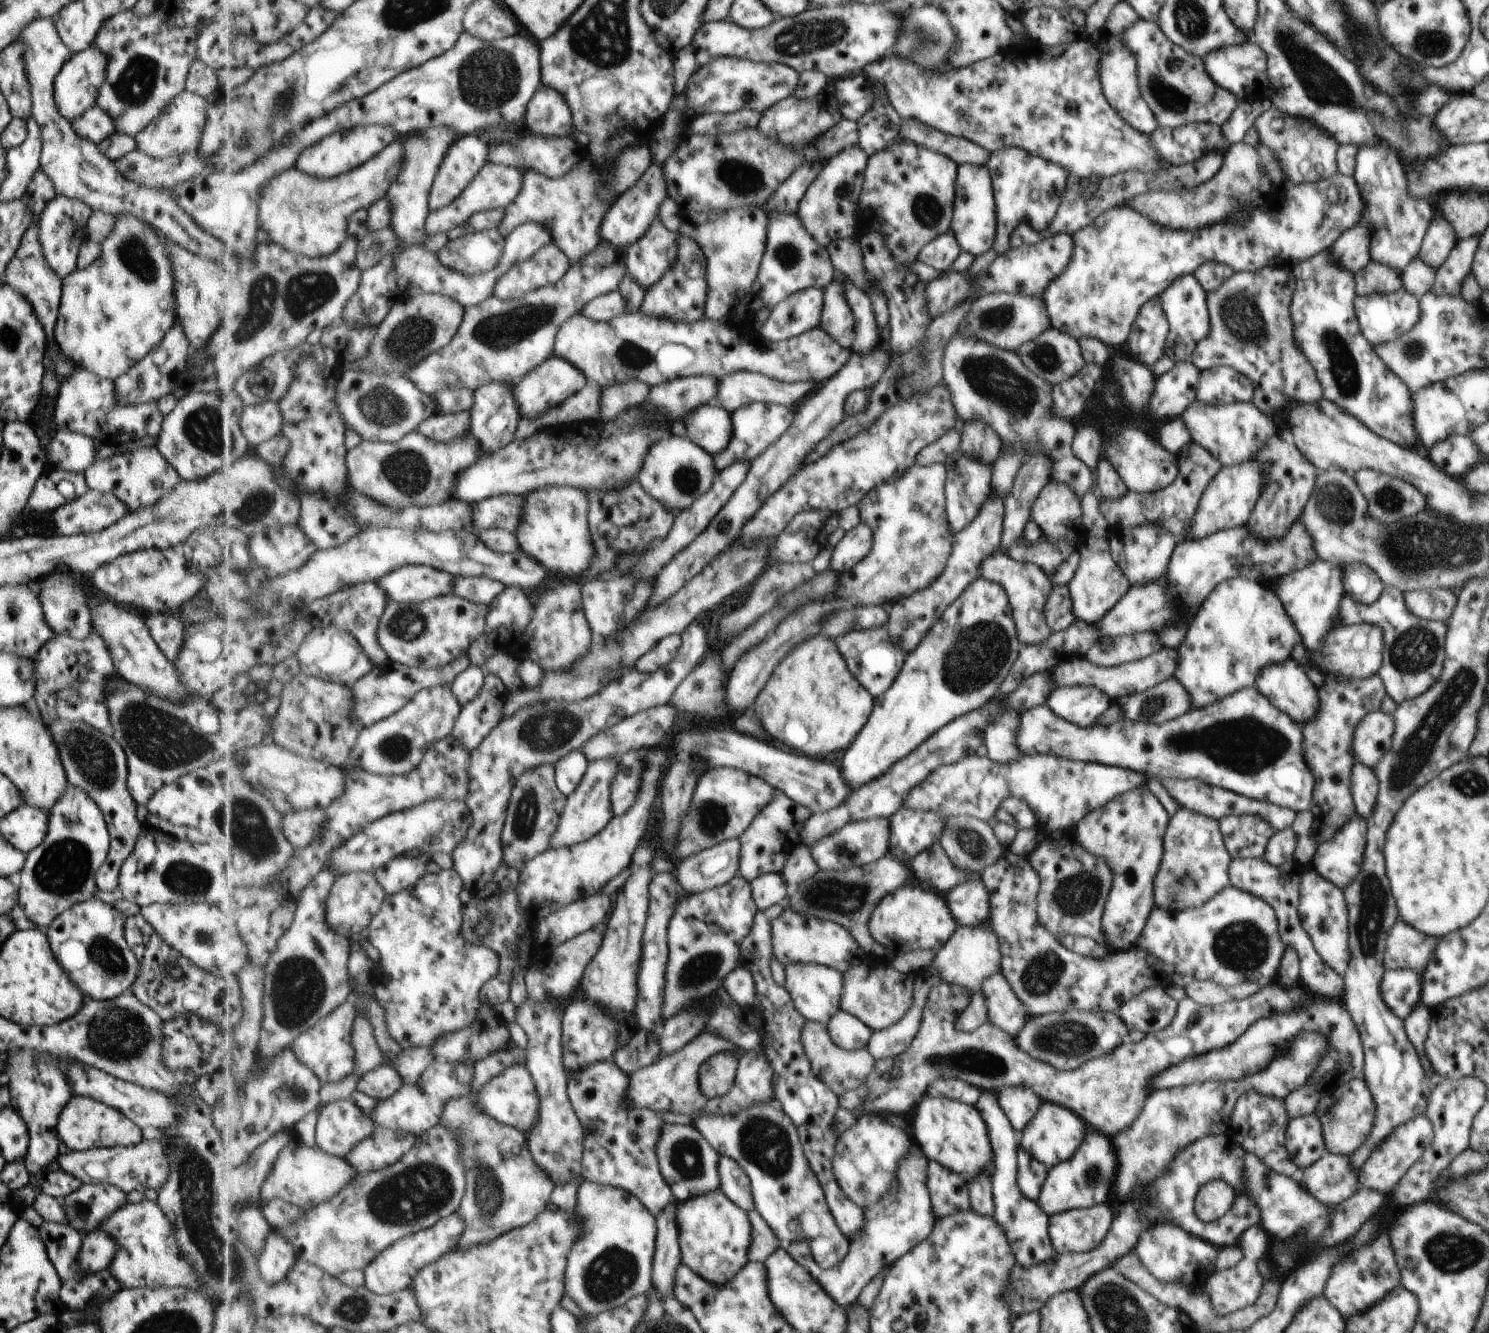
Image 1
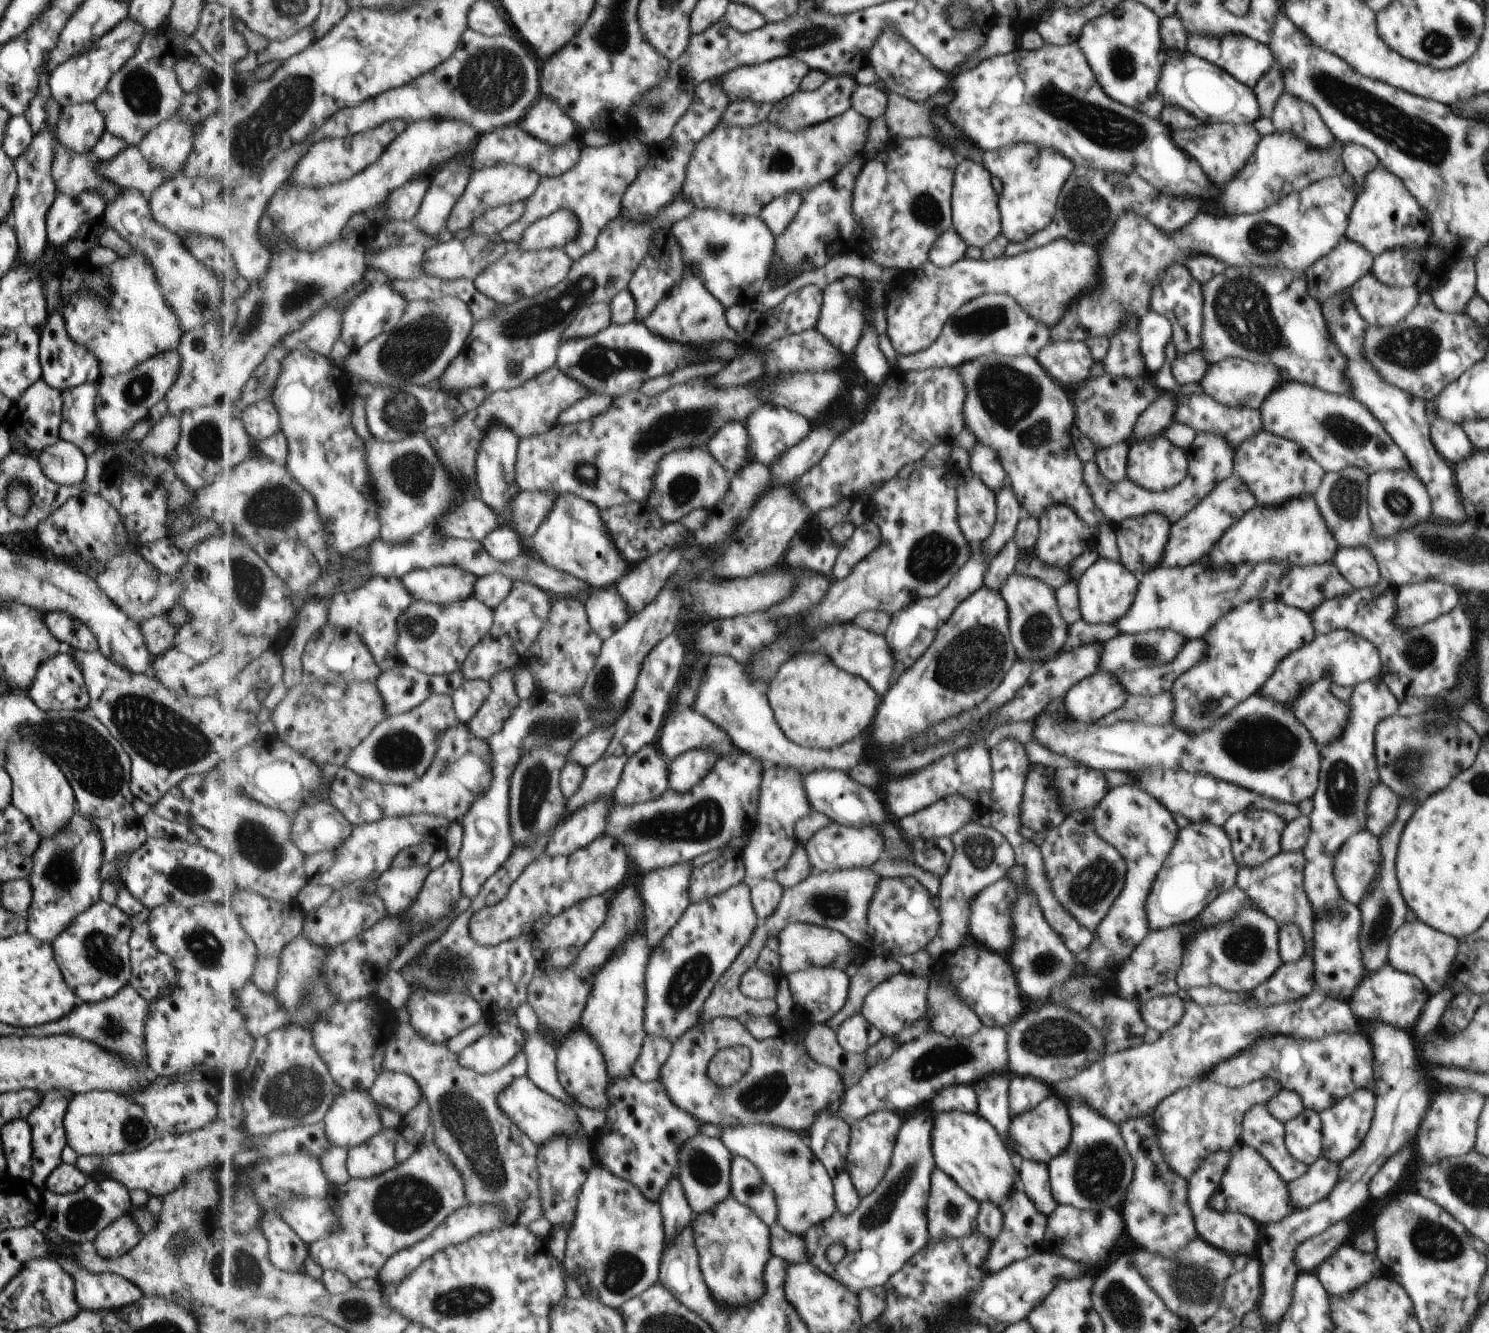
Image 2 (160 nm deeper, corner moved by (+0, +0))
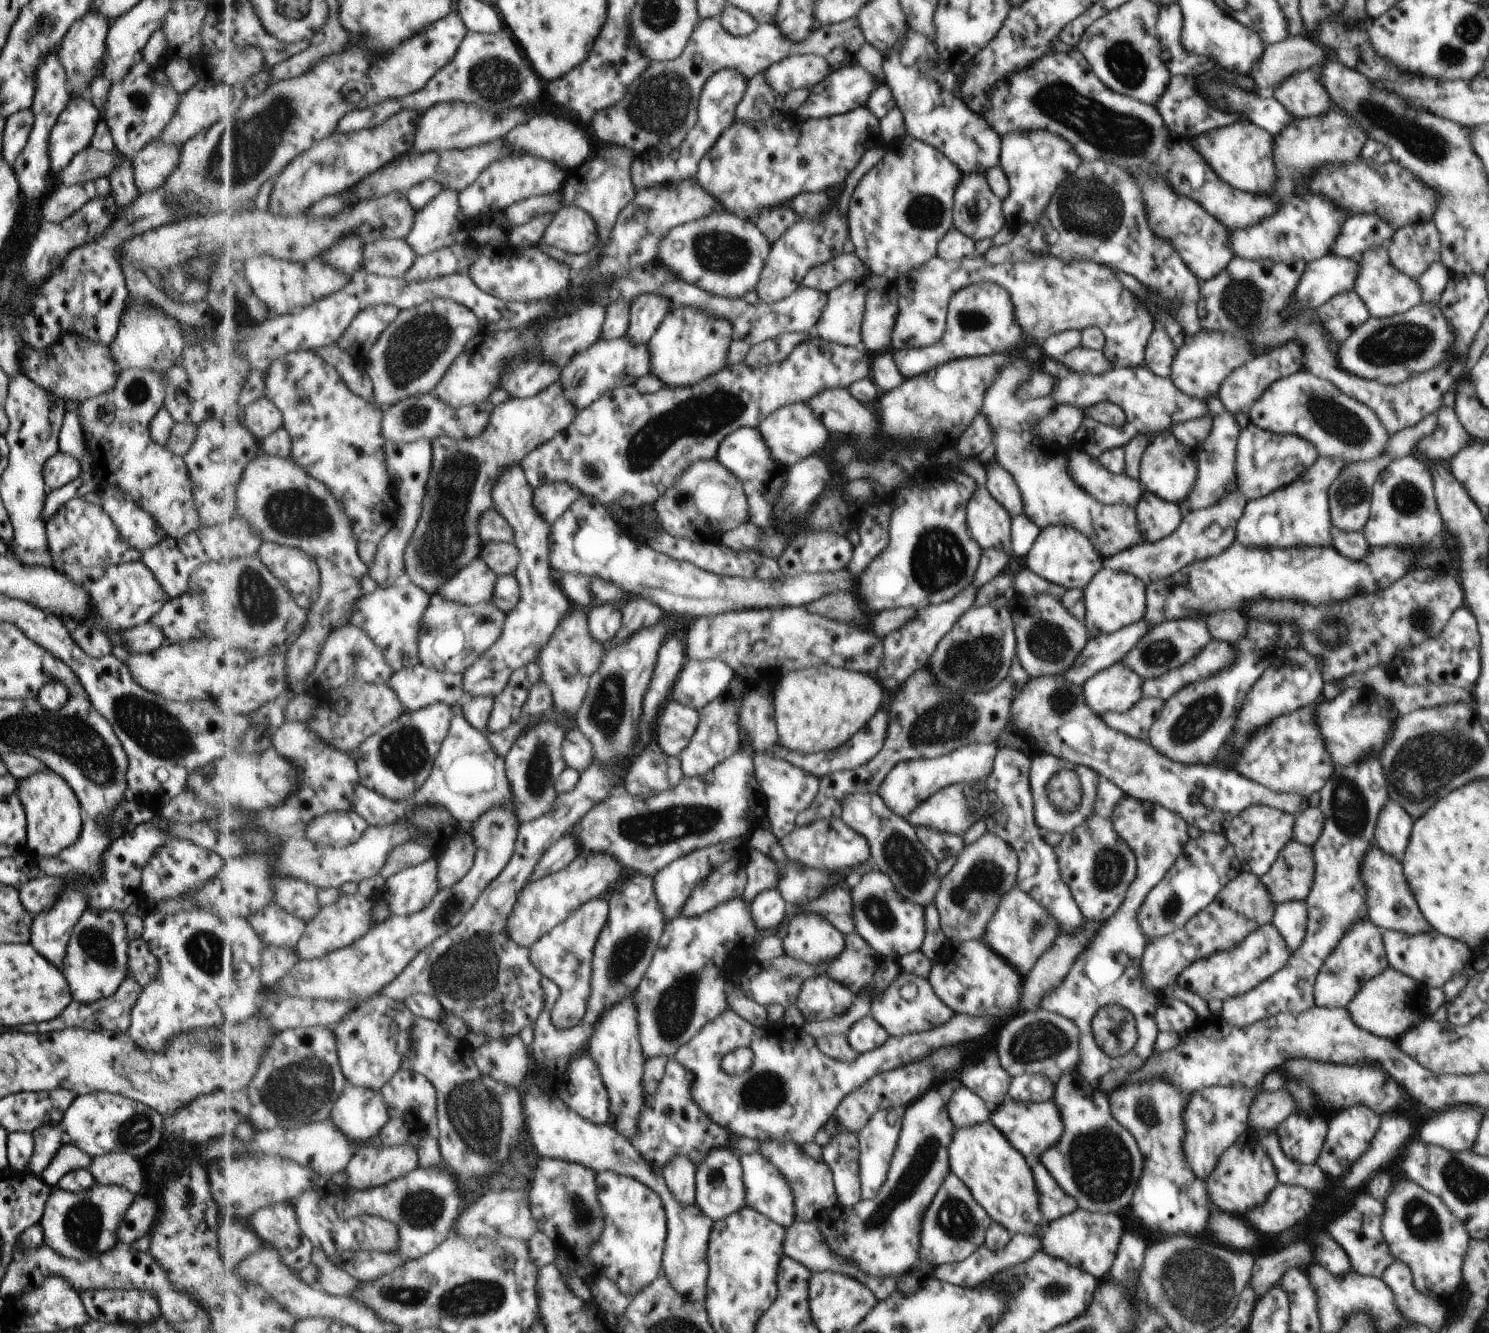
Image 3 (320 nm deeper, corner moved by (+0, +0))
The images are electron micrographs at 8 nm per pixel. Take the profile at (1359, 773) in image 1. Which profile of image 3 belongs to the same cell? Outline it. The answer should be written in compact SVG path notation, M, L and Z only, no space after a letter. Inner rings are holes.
M1388 800L1380 811L1373 844L1385 854L1400 859L1406 852L1414 822L1398 803Z

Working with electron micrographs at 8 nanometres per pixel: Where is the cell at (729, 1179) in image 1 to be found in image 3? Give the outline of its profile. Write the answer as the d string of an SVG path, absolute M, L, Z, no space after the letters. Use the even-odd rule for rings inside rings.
M763 1153L746 1154L741 1160L749 1206L788 1229L797 1220L796 1194L790 1180Z

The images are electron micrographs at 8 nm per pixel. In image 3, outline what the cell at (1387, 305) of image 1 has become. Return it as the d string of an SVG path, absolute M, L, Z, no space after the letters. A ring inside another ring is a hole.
M1385 246L1368 249L1358 259L1357 276L1352 290L1365 304L1370 317L1375 318L1387 318L1406 312L1421 302L1421 292L1418 285L1389 264Z

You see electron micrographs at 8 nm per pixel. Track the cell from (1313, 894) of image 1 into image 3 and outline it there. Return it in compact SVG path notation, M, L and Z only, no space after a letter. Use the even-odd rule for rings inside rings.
M1367 919L1354 923L1352 928L1342 938L1339 938L1338 946L1327 954L1326 961L1323 962L1321 972L1314 982L1314 1006L1346 1008L1355 994L1368 981L1371 981L1371 978L1389 967L1385 954L1381 930Z

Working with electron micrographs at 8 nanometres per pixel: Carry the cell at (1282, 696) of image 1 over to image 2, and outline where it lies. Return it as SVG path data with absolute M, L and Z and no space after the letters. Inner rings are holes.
M1328 678L1315 682L1290 707L1318 747L1335 742L1343 734L1349 718L1349 704L1335 698L1329 691L1329 685Z

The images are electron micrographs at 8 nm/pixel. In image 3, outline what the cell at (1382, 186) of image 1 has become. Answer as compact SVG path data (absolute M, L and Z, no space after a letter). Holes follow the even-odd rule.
M1351 214L1343 222L1342 232L1334 238L1330 253L1358 261L1368 249L1385 246L1394 236L1394 228L1377 214Z

